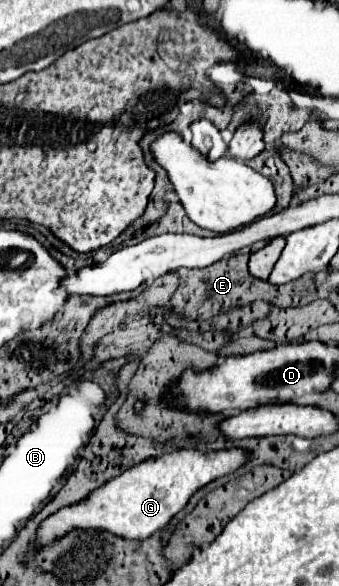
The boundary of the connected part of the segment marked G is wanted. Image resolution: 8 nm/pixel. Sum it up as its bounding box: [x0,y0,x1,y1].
[35,447,251,549]

